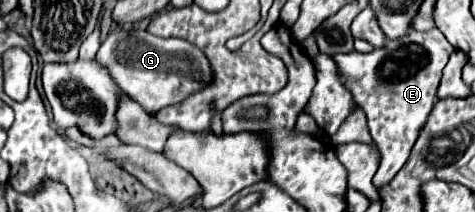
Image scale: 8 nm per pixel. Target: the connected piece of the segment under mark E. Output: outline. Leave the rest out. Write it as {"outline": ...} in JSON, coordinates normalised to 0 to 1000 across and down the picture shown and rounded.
{"outline":[[[909,132],[897,151],[863,142],[855,170],[817,189],[804,226],[787,226],[775,255],[733,245],[699,264],[716,340],[716,387],[737,425],[745,481],[766,519],[779,642],[804,726],[800,792],[787,830],[792,896],[821,868],[855,774],[880,623],[914,500],[926,349],[952,245],[956,226],[939,170],[922,132]]]}

